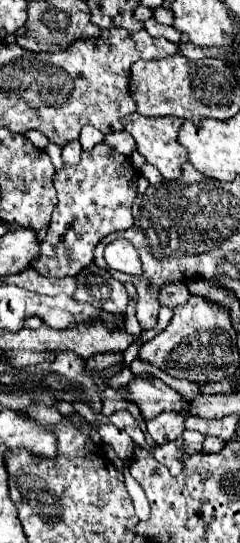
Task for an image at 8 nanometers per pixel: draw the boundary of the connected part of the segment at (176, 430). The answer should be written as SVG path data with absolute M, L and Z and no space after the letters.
M174 411L160 413L156 419L148 421L148 433L158 445L174 441L184 433L184 415Z

